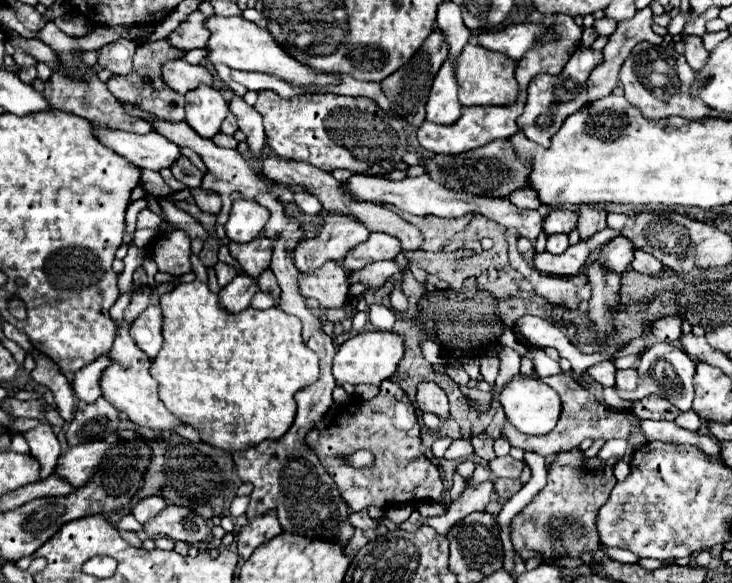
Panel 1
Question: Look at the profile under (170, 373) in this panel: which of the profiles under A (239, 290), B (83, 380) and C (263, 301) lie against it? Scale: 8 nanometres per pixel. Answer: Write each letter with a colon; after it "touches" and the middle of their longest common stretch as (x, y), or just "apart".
A: touches (226, 309)
B: apart
C: touches (260, 308)

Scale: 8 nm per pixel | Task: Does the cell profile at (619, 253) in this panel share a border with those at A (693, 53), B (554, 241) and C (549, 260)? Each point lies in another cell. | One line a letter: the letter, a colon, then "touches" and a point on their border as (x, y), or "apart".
A: apart
B: apart
C: touches (605, 243)

